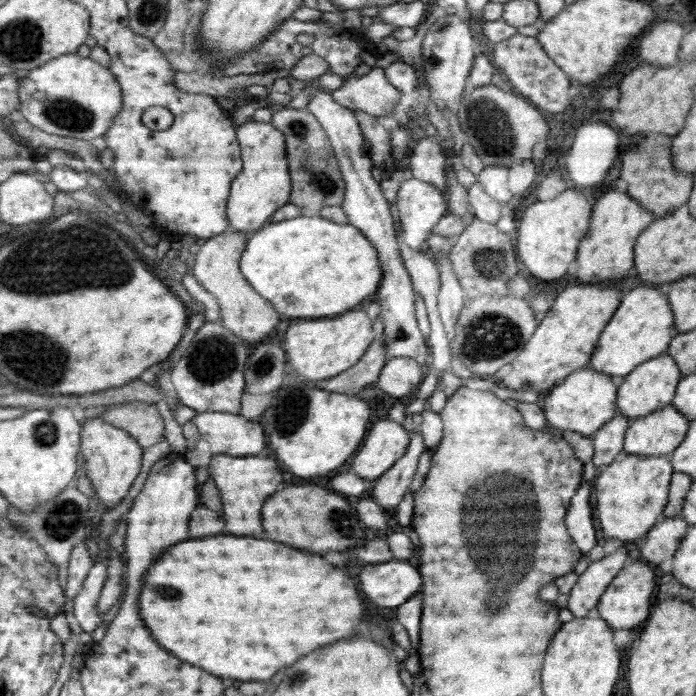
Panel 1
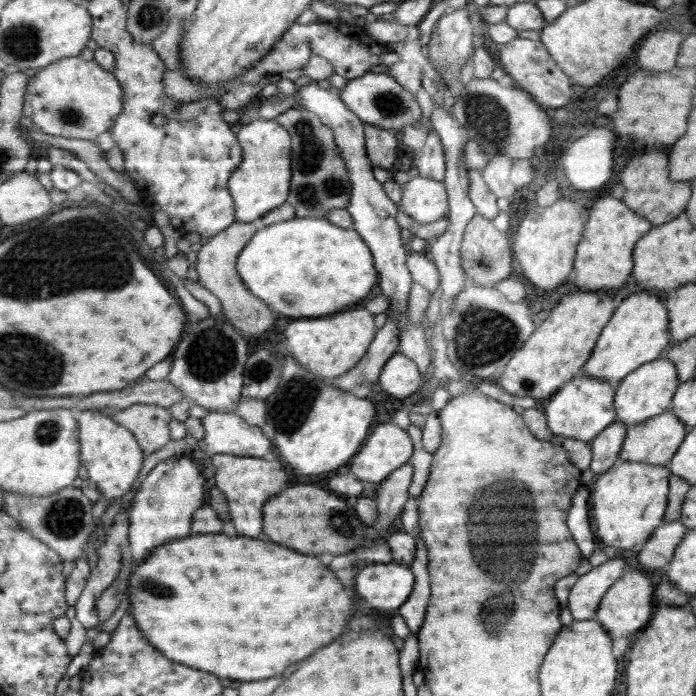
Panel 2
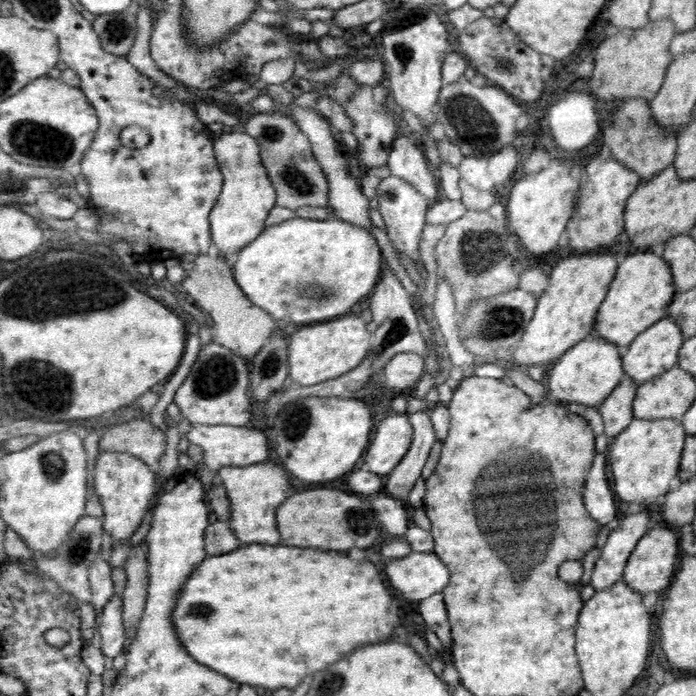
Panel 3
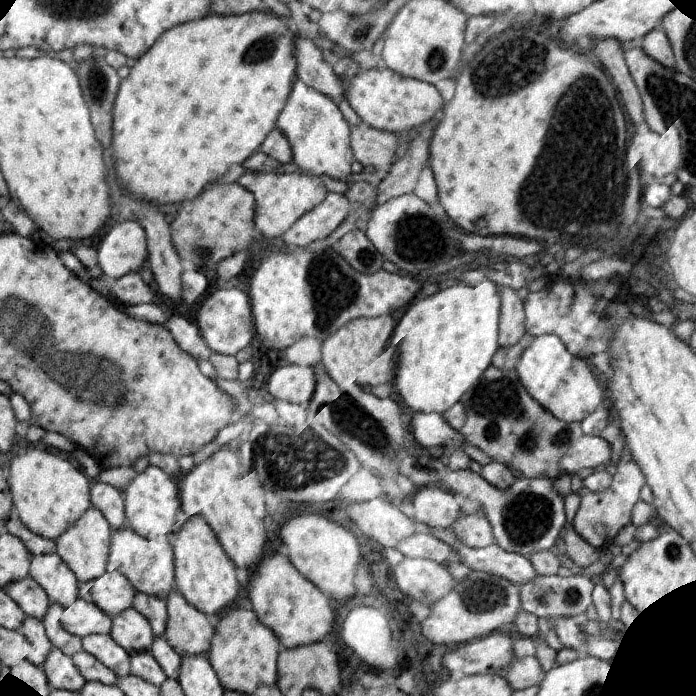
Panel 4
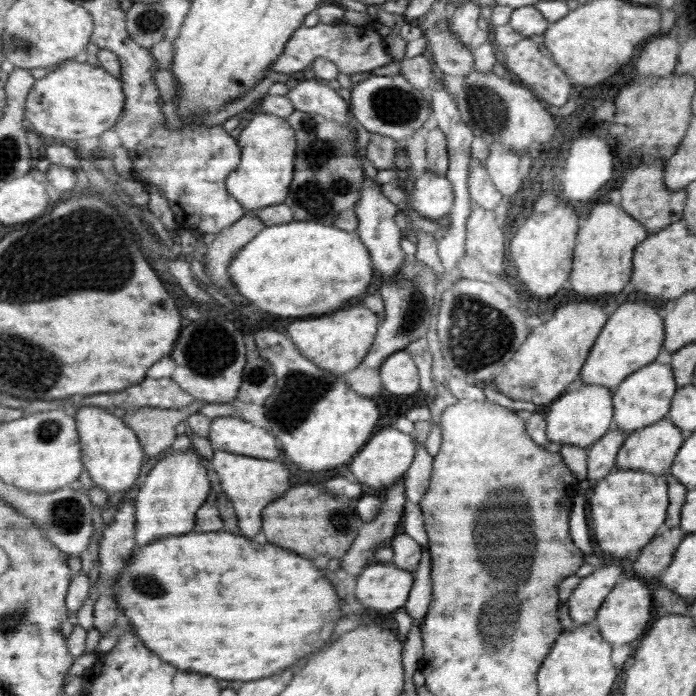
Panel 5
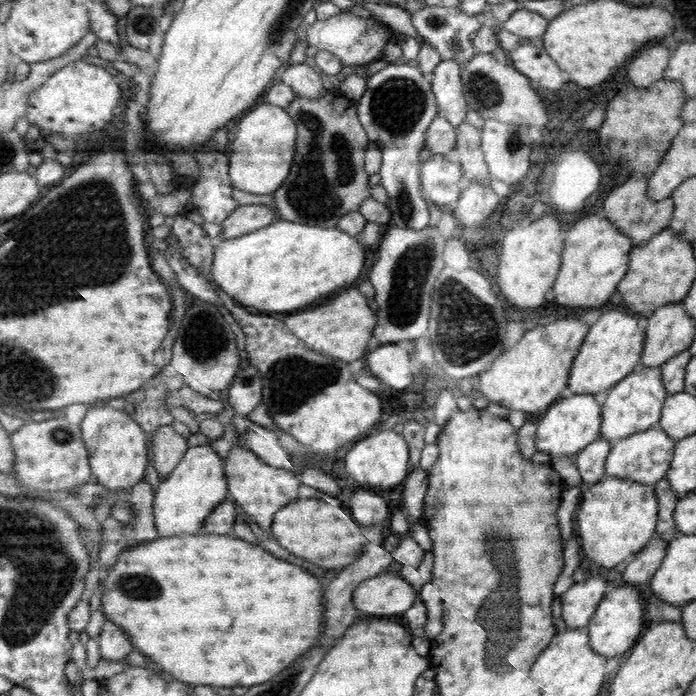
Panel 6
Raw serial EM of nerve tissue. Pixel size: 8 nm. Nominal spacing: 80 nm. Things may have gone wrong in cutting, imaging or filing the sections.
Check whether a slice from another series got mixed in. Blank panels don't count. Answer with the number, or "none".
none

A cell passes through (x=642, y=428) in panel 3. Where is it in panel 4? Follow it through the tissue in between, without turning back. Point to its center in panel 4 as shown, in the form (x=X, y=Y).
(x=50, y=494)

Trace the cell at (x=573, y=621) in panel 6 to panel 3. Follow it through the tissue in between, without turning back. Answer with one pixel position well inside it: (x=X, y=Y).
(x=609, y=570)

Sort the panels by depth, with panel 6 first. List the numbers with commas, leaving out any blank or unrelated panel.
6, 4, 5, 2, 1, 3

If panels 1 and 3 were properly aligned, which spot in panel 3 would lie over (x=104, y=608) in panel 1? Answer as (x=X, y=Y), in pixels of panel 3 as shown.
(x=131, y=631)

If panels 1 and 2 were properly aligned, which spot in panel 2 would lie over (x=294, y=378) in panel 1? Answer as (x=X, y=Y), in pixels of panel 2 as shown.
(x=294, y=378)

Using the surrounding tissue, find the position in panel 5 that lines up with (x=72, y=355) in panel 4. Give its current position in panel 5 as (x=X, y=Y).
(x=497, y=572)

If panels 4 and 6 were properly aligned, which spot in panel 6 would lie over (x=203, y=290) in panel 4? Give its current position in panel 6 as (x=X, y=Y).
(x=364, y=493)

